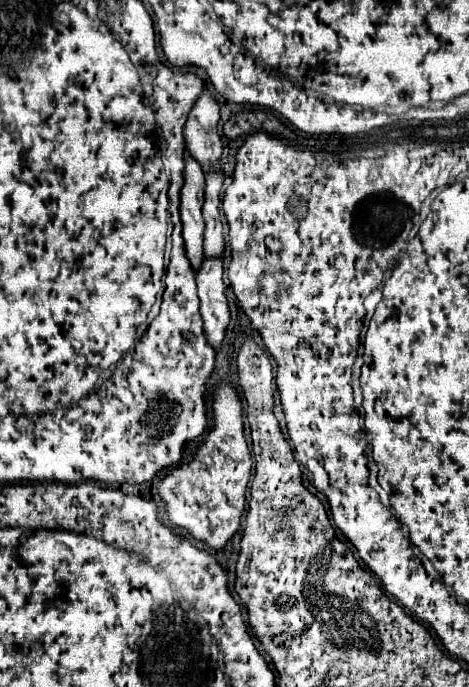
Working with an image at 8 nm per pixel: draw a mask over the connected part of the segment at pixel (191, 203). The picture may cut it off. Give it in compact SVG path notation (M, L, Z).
M184 152L184 186L180 192L180 216L182 216L182 236L186 244L186 254L194 270L200 266L202 252L202 234L204 234L204 220L202 220L202 204L204 204L204 174L198 160Z

